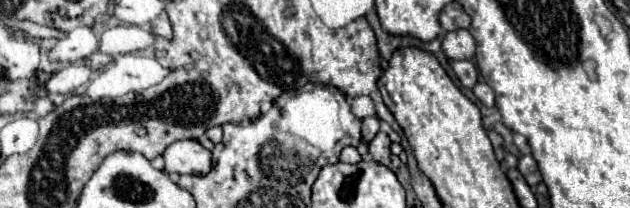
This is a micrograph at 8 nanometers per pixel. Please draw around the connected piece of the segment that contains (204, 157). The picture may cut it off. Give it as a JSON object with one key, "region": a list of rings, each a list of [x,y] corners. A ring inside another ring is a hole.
{"region":[[[195,139],[172,143],[164,151],[164,171],[178,175],[206,175],[212,167],[210,151],[204,149]]]}

